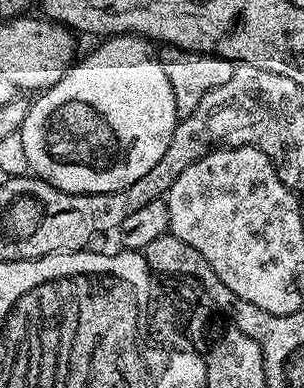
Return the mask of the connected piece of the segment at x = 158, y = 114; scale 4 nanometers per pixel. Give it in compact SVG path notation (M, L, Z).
M136 34L109 36L102 42L105 43L102 46L95 47L82 62L80 59L76 64L70 66L69 71L50 90L40 91L34 97L37 99L28 103L29 111L19 131L23 140L23 152L27 152L29 170L36 177L45 182L50 182L52 186L59 188L63 192L71 192L72 194L106 194L107 192L127 189L131 184L135 184L135 180L139 180L139 176L143 176L146 172L151 172L151 168L155 168L155 164L159 164L159 160L163 160L163 152L167 152L167 144L171 144L171 136L175 132L179 121L177 109L175 108L175 92L171 92L171 83L167 80L165 64L155 53L155 50L152 50L154 47L146 39Z

